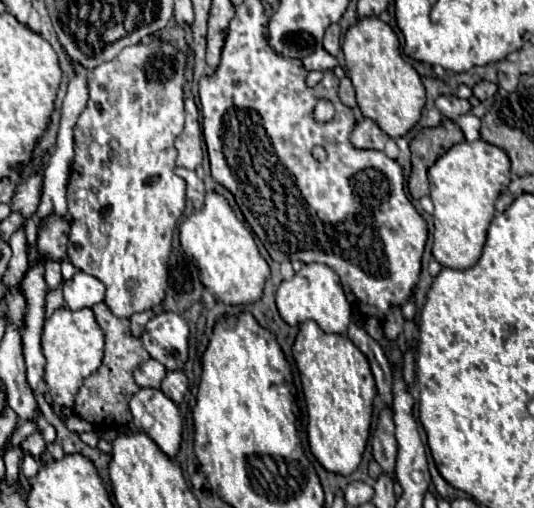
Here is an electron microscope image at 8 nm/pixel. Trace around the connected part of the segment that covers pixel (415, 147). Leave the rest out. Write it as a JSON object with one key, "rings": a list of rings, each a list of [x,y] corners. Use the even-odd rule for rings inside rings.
{"rings":[[[442,120],[440,126],[423,128],[410,142],[412,171],[408,190],[414,199],[429,196],[428,169],[454,144],[462,142],[464,134],[452,120]]]}

